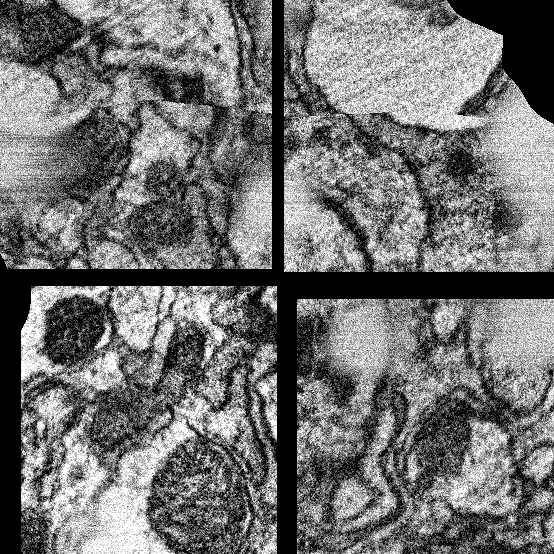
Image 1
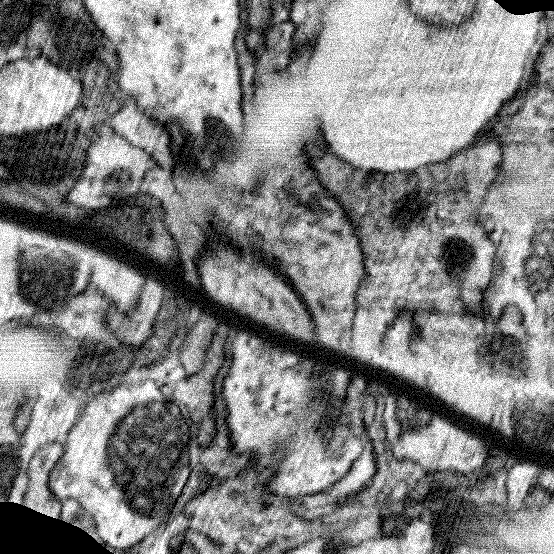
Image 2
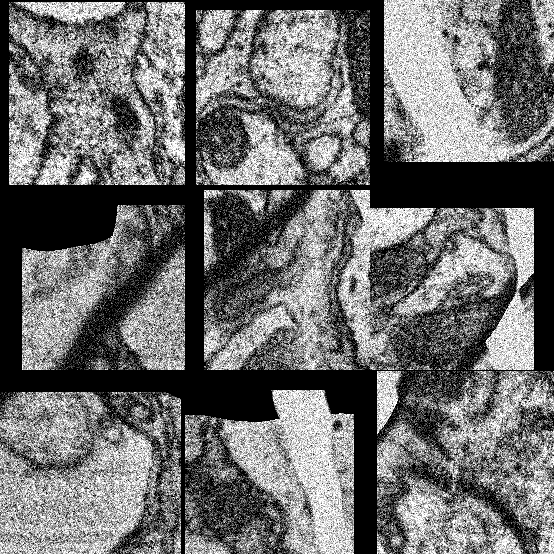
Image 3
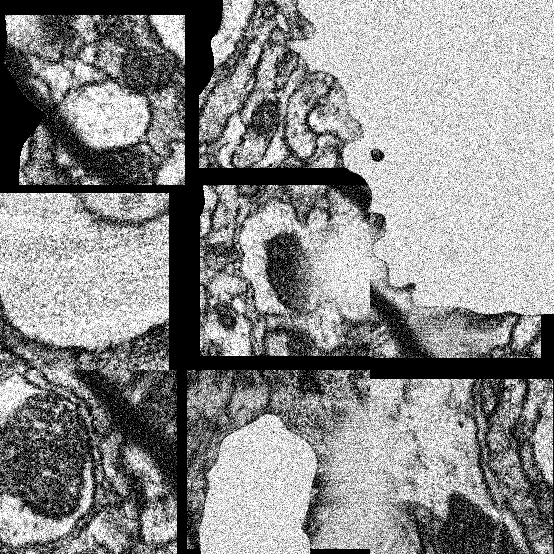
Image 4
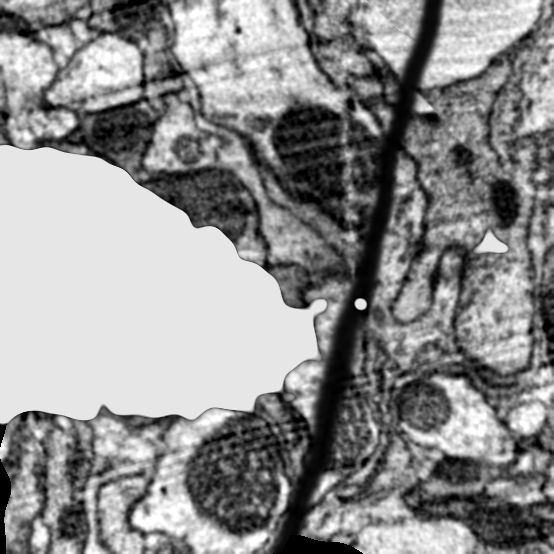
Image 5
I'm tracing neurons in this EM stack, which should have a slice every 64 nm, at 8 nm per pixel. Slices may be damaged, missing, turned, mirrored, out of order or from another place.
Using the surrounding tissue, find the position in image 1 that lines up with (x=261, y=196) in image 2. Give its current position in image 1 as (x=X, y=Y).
(x=316, y=163)

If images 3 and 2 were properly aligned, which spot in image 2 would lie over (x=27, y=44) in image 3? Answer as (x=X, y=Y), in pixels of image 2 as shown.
(x=342, y=202)

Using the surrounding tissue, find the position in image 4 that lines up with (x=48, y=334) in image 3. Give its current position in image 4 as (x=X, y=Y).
(x=428, y=395)

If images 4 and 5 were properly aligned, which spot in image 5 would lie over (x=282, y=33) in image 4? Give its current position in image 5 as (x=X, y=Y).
(x=63, y=424)

